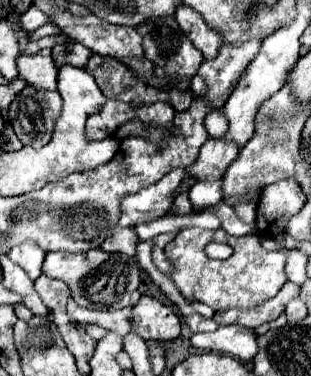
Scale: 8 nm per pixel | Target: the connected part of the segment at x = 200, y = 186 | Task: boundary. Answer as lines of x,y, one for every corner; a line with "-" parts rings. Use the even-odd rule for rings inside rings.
221,180
213,182
213,184
195,182
193,188
189,190
189,198
191,198
191,204
195,204
197,208
213,206
215,202
221,200

